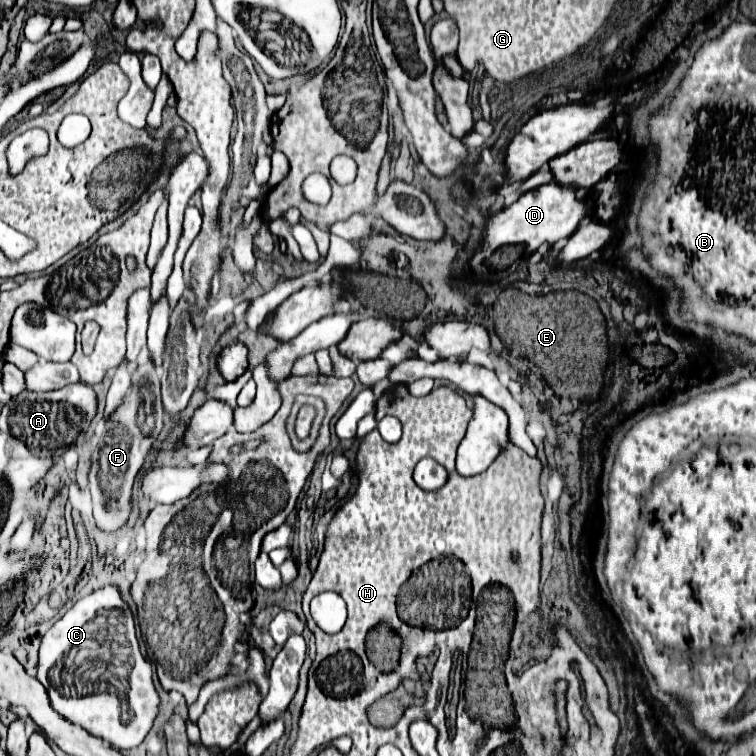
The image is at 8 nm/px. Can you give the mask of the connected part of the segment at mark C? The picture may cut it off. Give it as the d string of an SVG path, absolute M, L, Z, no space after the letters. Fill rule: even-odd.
M105 586L101 590L95 590L89 596L83 596L73 604L71 610L67 610L41 638L39 646L39 662L37 662L37 680L43 684L43 670L47 670L47 678L51 682L49 700L57 714L61 714L71 724L77 724L85 728L89 734L107 740L111 746L125 750L135 748L143 742L147 736L157 710L159 710L159 696L153 686L153 672L151 664L141 656L137 632L135 632L135 618L129 610L129 606L121 600L121 594L115 586ZM53 674L59 674L59 678L51 678ZM129 686L127 694L123 688Z

